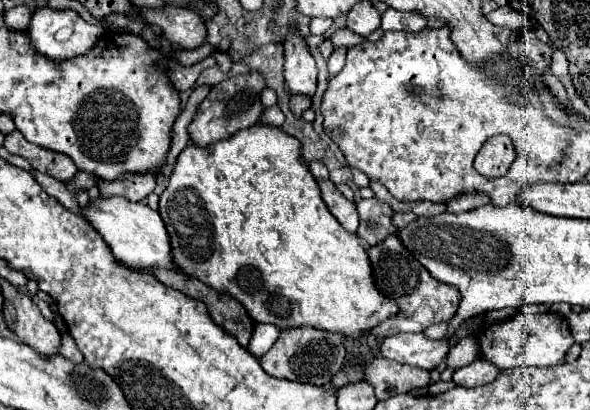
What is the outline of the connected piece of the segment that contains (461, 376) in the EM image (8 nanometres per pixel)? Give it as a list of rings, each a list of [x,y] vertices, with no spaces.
[[[474,360],[472,364],[464,366],[464,368],[458,368],[454,372],[454,382],[458,386],[466,386],[466,388],[474,388],[474,386],[482,386],[482,384],[488,384],[492,382],[496,376],[500,374],[498,368],[494,368],[494,364],[488,364],[488,360]]]

